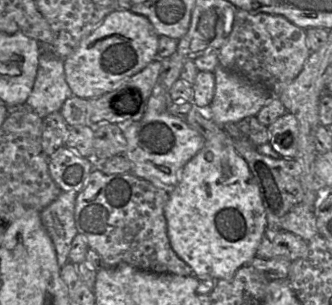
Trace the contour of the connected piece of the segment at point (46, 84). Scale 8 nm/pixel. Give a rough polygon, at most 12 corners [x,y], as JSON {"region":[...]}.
{"region":[[51,47],[39,57],[26,106],[43,119],[73,93]]}

